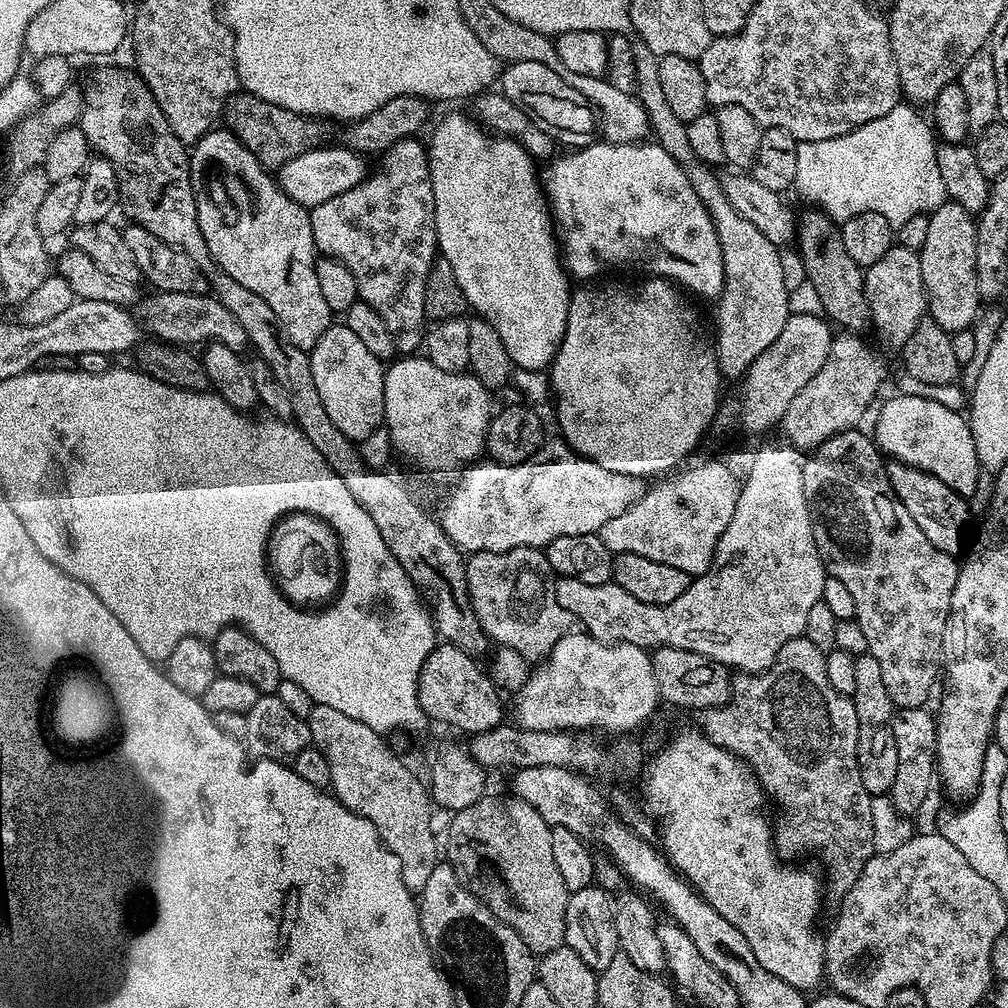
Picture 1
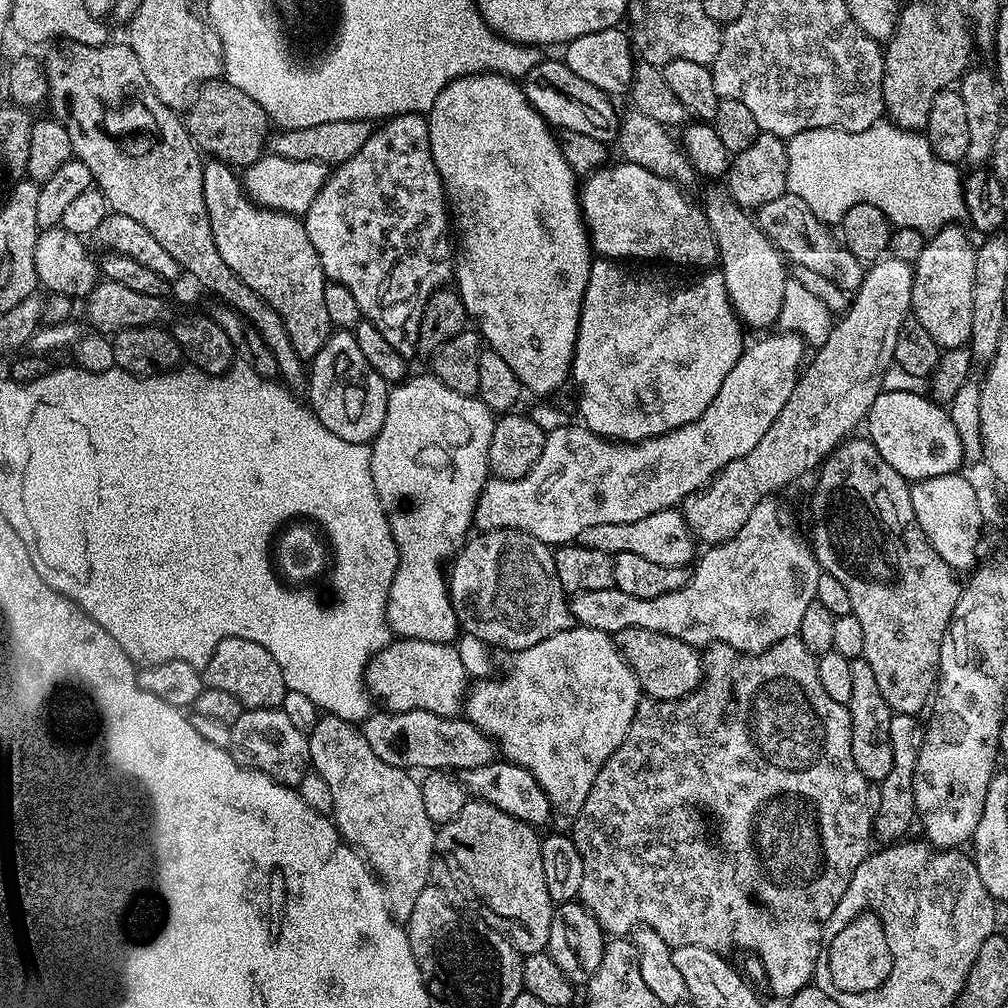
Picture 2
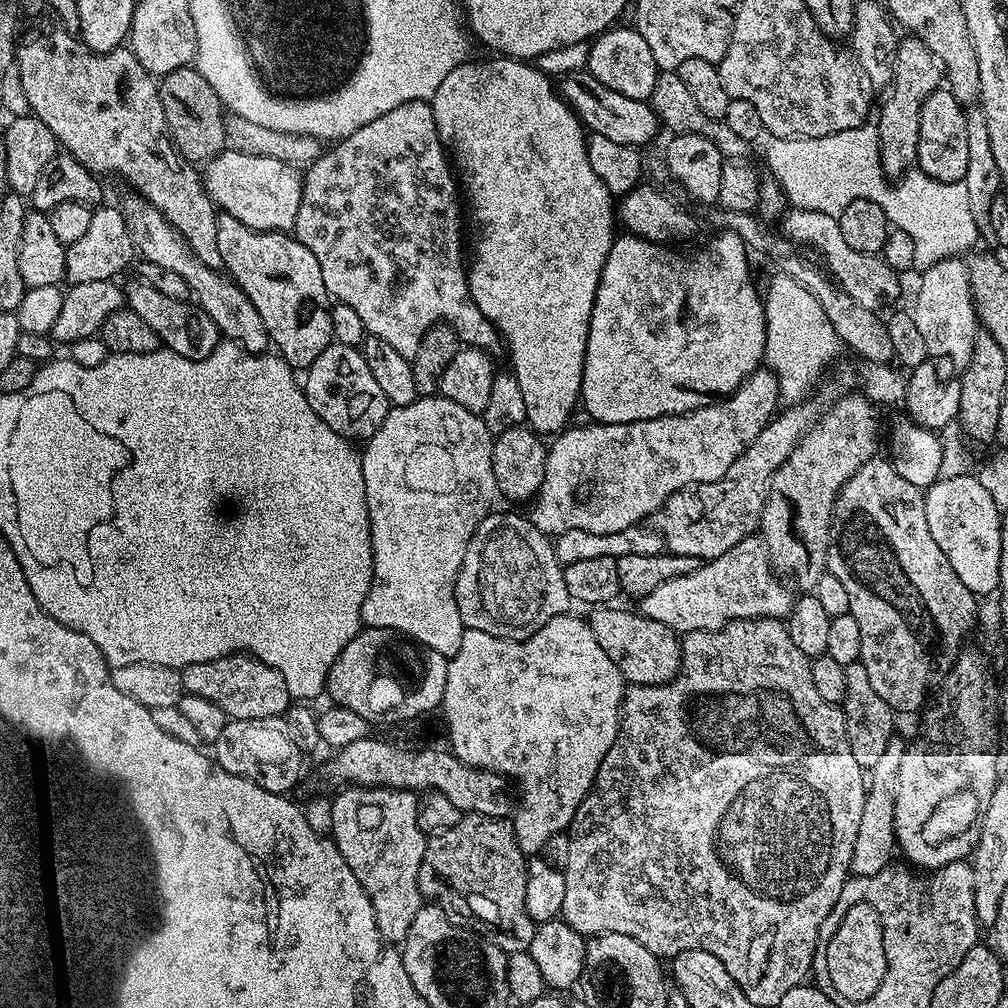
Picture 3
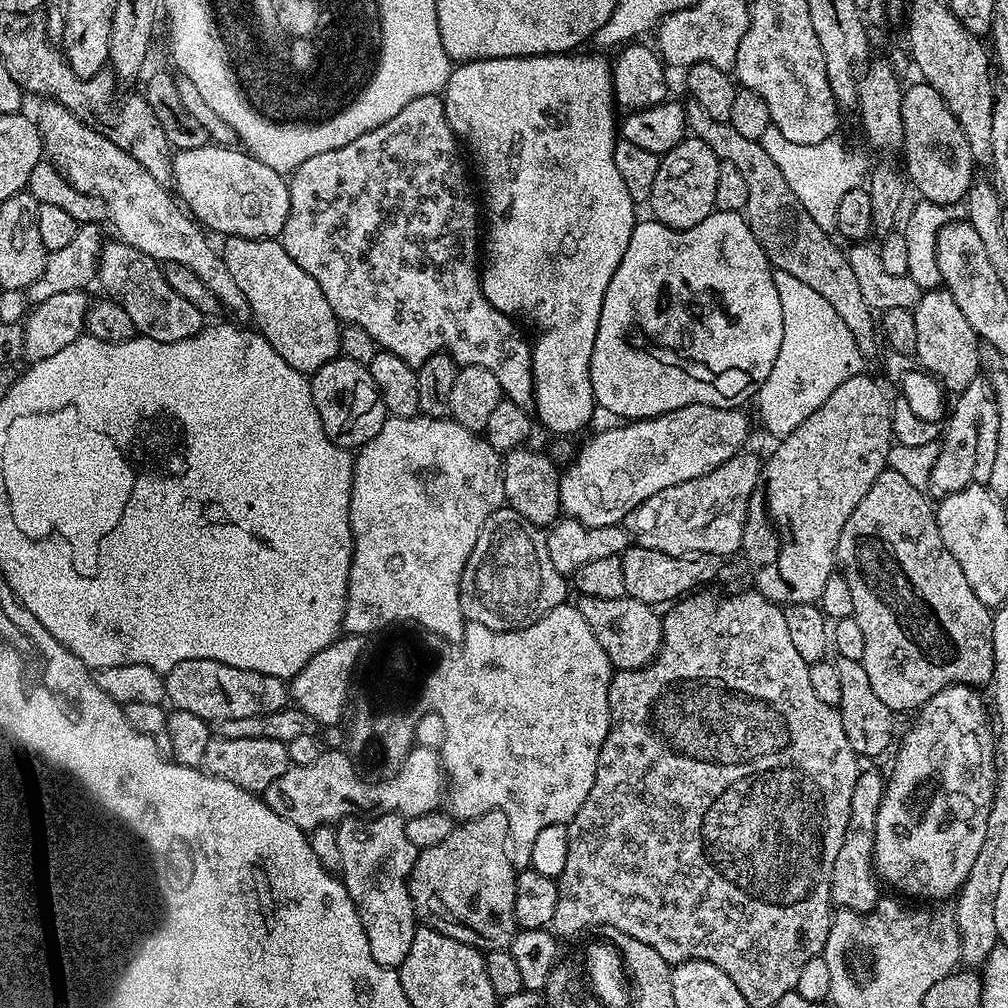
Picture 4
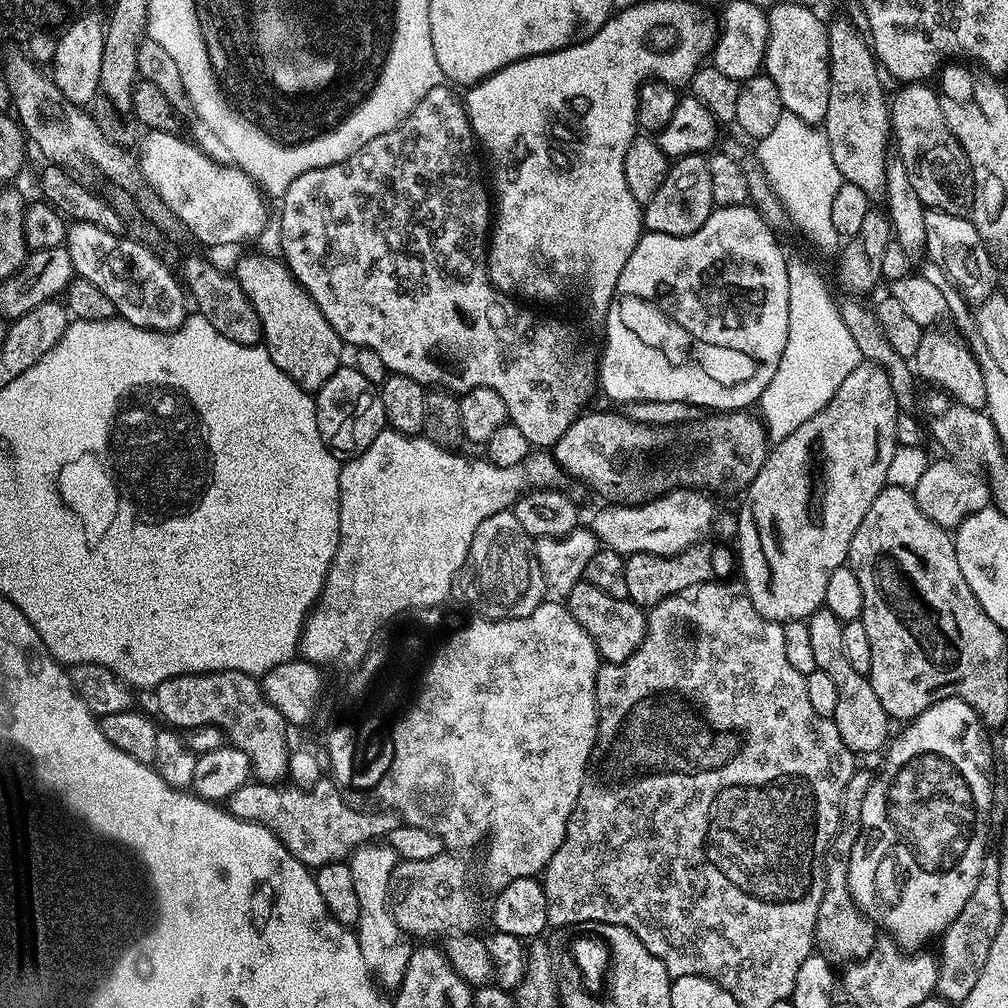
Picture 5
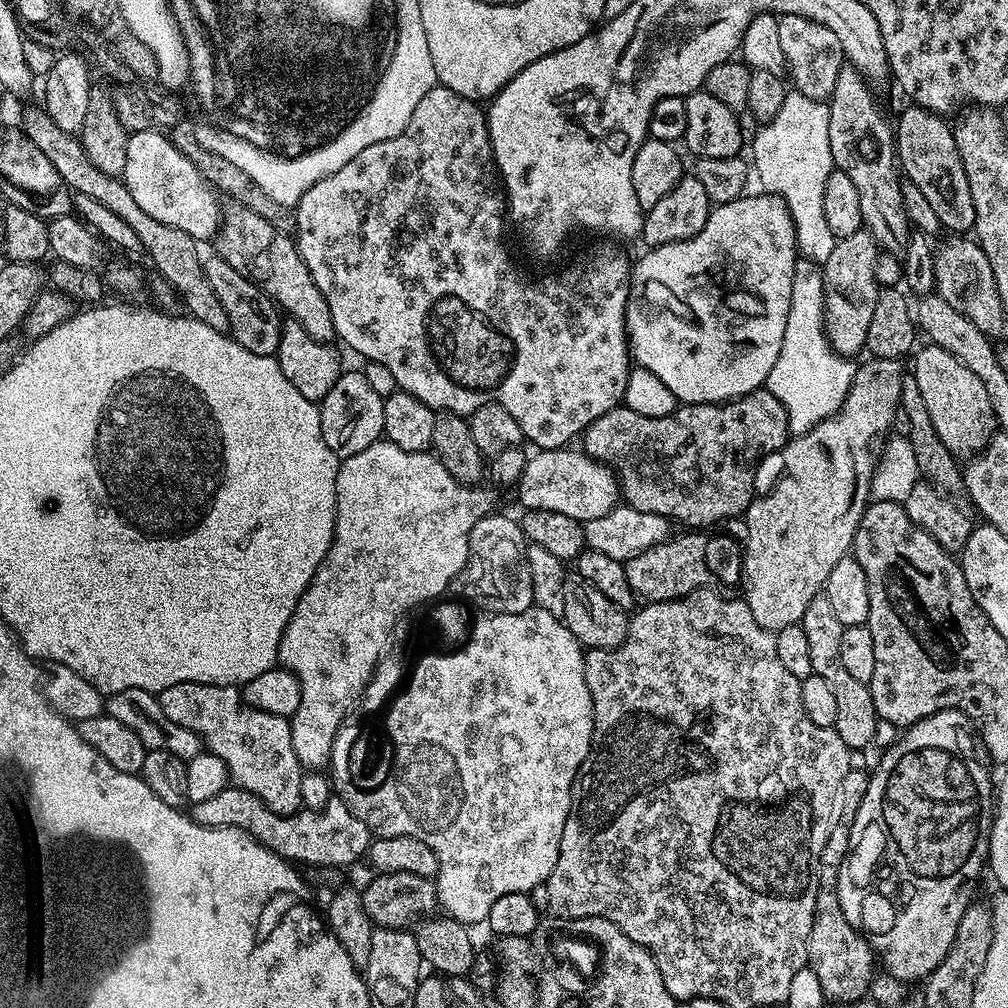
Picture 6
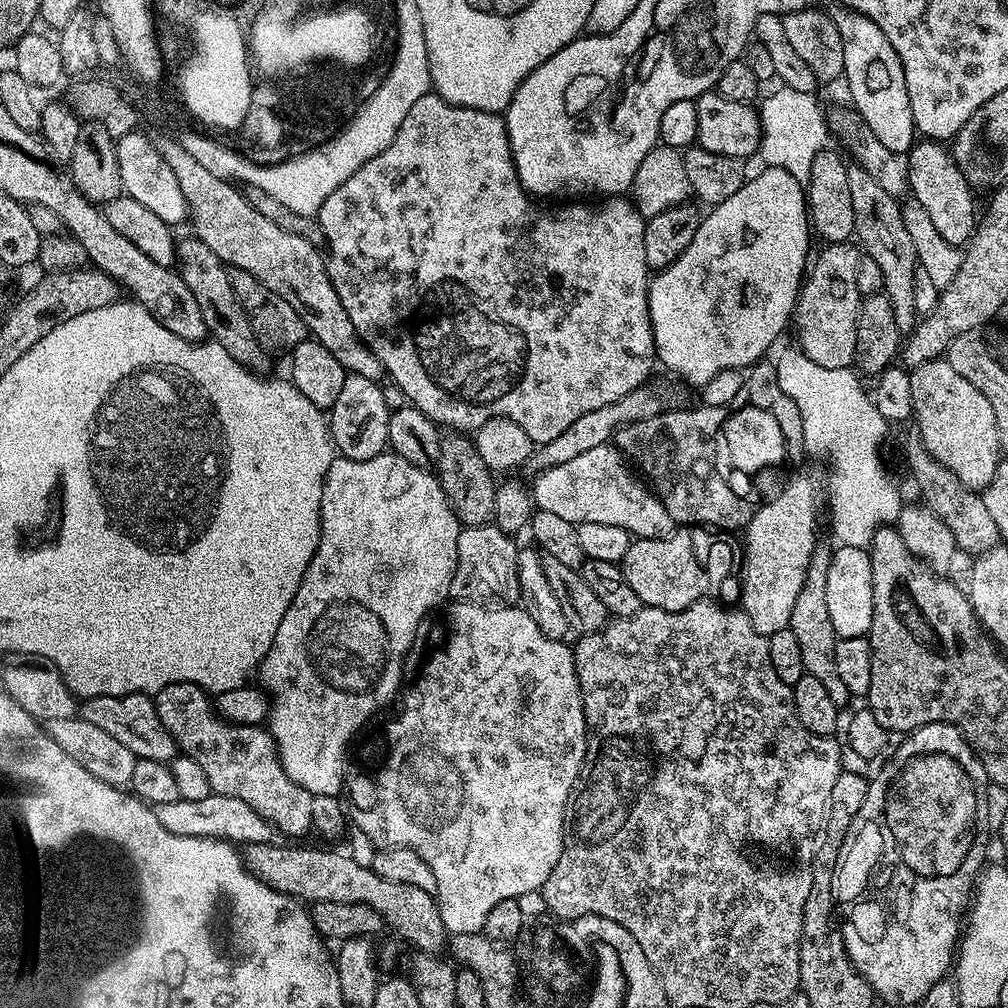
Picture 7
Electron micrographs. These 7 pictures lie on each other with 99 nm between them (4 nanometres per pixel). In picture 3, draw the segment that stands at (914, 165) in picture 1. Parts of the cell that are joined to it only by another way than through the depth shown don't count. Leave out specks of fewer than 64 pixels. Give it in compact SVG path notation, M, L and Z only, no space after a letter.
M865 122L859 128L826 134L822 138L785 136L769 139L767 142L769 144L764 148L764 156L768 159L771 175L786 196L857 196L866 199L872 196L869 201L878 202L878 206L886 210L889 225L898 230L906 230L906 234L914 238L914 262L917 269L923 270L957 254L967 253L977 247L976 239L981 239L982 233L976 228L974 214L970 214L970 198L963 182L938 182L925 172L909 170L895 181L896 188L888 185L891 184L889 177L885 176L880 165L880 139L875 123Z

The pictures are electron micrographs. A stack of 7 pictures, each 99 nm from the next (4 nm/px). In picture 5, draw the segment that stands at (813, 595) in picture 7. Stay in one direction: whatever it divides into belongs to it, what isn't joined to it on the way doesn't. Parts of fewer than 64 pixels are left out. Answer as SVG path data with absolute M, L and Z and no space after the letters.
M823 606L817 612L813 612L807 622L816 667L819 671L830 674L830 679L838 689L838 707L834 709L831 719L836 721L838 734L842 734L842 742L846 742L846 746L853 754L876 751L879 753L890 740L889 716L886 710L882 710L882 702L878 702L878 694L874 694L874 686L867 676L858 674L858 670L854 670L854 666L850 666L849 660L846 659L842 647L842 622Z

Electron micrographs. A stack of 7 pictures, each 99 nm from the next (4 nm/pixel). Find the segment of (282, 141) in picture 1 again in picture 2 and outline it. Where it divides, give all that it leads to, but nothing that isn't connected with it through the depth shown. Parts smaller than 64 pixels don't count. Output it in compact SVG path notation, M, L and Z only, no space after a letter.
M223 78L200 85L187 109L186 127L192 143L201 153L209 152L209 157L233 166L251 166L255 160L259 160L265 155L270 137L270 121L266 110L262 110L262 106L258 106L250 94L242 94L242 90Z

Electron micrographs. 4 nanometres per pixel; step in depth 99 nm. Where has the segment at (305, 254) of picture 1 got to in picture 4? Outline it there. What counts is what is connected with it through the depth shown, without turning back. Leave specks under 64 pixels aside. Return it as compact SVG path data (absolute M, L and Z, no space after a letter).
M230 236L223 241L222 255L238 290L246 294L246 302L252 311L251 319L260 335L294 366L301 374L317 372L326 362L340 355L341 321L336 319L322 286L286 254L279 239L242 238Z

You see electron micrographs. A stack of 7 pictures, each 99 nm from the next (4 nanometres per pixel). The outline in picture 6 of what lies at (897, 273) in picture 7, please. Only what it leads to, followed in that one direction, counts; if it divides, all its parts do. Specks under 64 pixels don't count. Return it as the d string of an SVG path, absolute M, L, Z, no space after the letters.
M846 66L838 70L838 82L834 82L834 90L826 101L830 114L830 154L835 171L846 174L858 190L863 231L871 234L880 251L903 257L910 225L902 202L902 182L896 178L898 157L894 124L884 117L872 91L873 85L864 79L858 69Z

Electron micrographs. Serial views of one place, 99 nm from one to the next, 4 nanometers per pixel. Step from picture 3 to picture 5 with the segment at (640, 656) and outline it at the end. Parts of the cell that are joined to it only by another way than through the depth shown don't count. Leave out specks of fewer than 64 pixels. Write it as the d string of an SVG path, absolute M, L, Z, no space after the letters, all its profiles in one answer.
M585 579L580 580L574 590L570 590L566 597L566 606L574 622L578 622L578 626L582 626L586 634L590 634L601 661L610 664L626 662L626 658L630 658L630 654L634 654L634 650L642 646L644 636L648 632L645 609L638 607L633 600L610 598L610 594L602 594L598 586L588 583Z

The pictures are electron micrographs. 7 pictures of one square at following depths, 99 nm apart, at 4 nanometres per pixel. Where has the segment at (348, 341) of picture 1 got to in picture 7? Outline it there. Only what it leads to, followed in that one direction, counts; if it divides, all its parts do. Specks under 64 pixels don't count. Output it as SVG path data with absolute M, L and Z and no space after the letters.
M351 374L345 375L338 402L330 410L330 435L335 451L346 460L365 460L379 456L388 448L390 411L377 381Z

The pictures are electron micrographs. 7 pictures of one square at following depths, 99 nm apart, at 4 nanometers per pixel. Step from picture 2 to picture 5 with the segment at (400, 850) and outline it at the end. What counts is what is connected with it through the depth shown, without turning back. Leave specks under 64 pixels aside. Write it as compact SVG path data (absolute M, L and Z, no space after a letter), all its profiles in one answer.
M373 842L356 849L350 857L350 863L354 874L354 890L358 890L360 914L356 919L354 931L360 943L362 958L381 989L399 989L406 968L410 966L414 944L408 933L398 926L388 898L392 875L398 863L397 854L387 842Z

